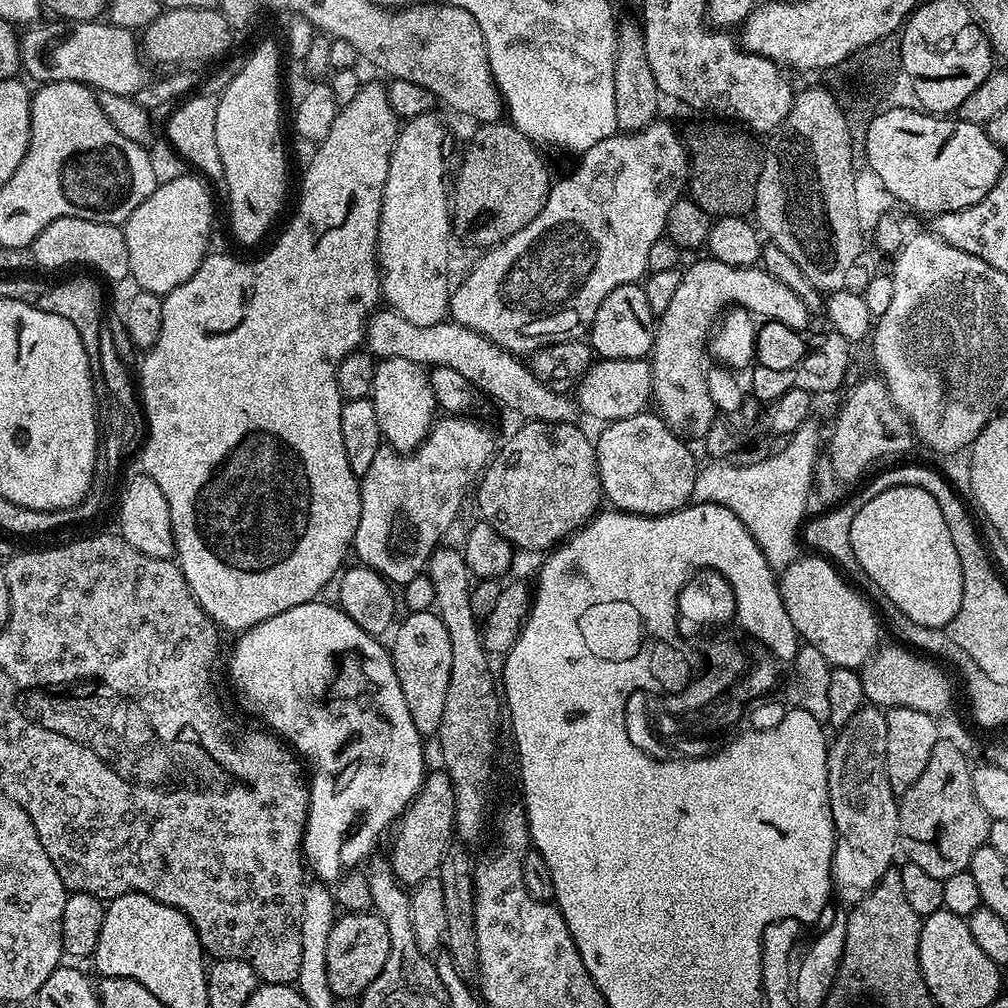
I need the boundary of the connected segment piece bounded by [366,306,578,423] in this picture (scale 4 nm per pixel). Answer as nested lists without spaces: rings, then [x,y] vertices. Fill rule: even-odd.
[[[384,306],[372,313],[368,318],[366,329],[366,348],[373,357],[380,360],[390,358],[406,358],[406,362],[414,362],[421,366],[441,368],[450,366],[450,370],[458,370],[462,378],[472,383],[472,387],[493,396],[500,404],[505,404],[512,412],[517,412],[525,421],[540,420],[542,423],[573,423],[578,416],[578,405],[571,395],[550,390],[538,378],[534,378],[531,367],[524,364],[519,355],[508,352],[493,340],[487,340],[480,332],[444,319],[434,326],[414,326],[414,322],[406,322],[391,308]]]

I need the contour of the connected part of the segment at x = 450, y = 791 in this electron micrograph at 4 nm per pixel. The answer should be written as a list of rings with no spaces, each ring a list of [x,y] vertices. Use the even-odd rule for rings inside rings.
[[[443,770],[429,771],[424,784],[395,825],[396,837],[392,840],[390,863],[396,879],[405,886],[415,886],[429,879],[439,869],[442,858],[454,838],[456,811],[454,810],[454,786]]]

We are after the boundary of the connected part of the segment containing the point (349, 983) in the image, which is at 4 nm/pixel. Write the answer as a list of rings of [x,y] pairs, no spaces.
[[[345,911],[337,915],[330,938],[326,938],[326,978],[330,978],[333,996],[363,996],[370,982],[382,974],[386,958],[390,958],[390,930],[386,930],[386,922],[375,911]]]

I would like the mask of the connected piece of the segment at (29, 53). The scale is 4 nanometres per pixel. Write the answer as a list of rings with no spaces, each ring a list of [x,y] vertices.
[[[91,20],[90,22],[51,22],[44,24],[37,22],[23,29],[20,38],[20,62],[25,73],[36,79],[40,84],[50,82],[78,82],[85,84],[87,88],[97,93],[109,92],[110,94],[122,94],[123,96],[135,97],[136,93],[144,87],[146,75],[144,76],[144,64],[142,59],[142,48],[134,37],[133,29],[119,28],[111,22]]]

